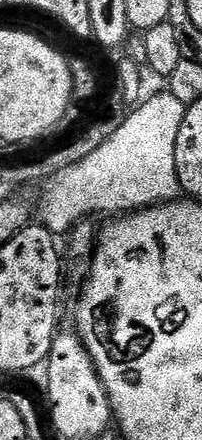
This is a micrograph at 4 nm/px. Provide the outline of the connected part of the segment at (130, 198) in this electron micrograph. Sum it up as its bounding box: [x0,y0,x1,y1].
[40,93,186,233]

